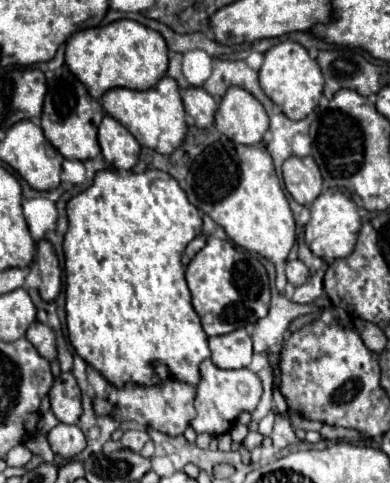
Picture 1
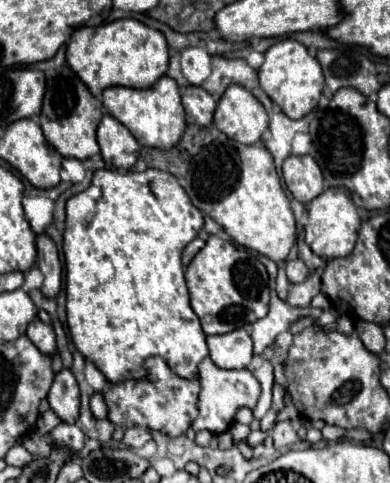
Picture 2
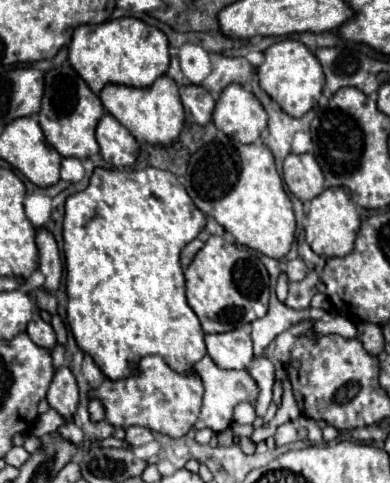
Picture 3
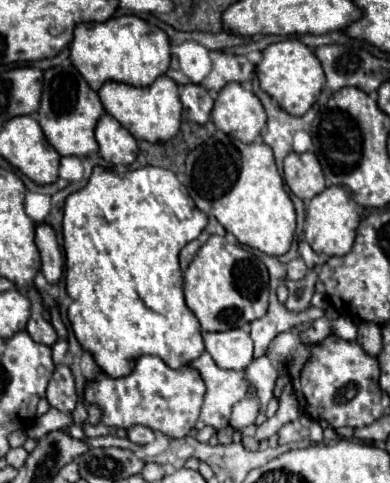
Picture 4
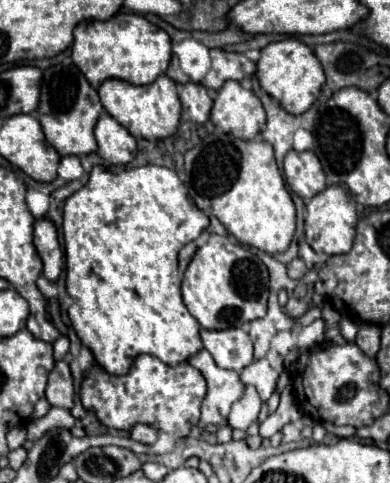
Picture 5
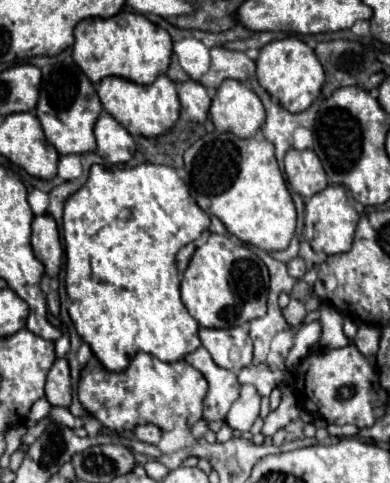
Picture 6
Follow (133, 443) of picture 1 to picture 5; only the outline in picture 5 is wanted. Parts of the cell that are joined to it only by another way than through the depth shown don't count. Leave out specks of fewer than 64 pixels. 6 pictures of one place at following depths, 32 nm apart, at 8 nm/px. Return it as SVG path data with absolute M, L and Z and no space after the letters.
M136 424L136 426L130 430L130 438L136 440L136 442L142 442L142 444L152 444L152 442L156 442L158 432L156 432L156 428L152 428L152 426Z

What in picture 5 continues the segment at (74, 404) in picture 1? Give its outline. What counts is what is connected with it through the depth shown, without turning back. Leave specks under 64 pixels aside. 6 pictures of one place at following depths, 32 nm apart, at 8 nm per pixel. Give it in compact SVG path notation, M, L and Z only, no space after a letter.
M64 360L56 362L54 370L50 372L48 386L46 386L46 398L50 406L64 408L64 410L70 410L74 404L74 380Z

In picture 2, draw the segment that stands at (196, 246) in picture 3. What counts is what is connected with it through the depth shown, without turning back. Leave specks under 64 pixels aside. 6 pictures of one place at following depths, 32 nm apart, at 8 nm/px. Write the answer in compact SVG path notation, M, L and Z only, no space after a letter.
M194 238L194 240L184 248L184 252L182 252L182 264L188 266L190 260L196 256L196 252L198 252L202 246L204 246L204 240L202 240L202 238Z

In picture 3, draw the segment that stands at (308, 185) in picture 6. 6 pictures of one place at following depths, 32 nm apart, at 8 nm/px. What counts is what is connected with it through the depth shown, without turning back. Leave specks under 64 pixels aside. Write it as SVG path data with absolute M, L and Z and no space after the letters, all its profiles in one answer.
M290 154L284 160L284 182L302 202L310 202L324 190L324 176L312 154Z

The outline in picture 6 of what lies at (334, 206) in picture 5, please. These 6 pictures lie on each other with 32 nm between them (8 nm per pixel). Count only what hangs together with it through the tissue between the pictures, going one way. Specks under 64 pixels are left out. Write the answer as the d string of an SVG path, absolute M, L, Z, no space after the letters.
M332 184L322 192L314 194L310 200L306 200L306 220L304 220L306 240L310 242L314 252L324 252L328 256L348 252L348 248L352 246L356 224L358 224L358 212L354 204L356 202L352 194L340 184Z

